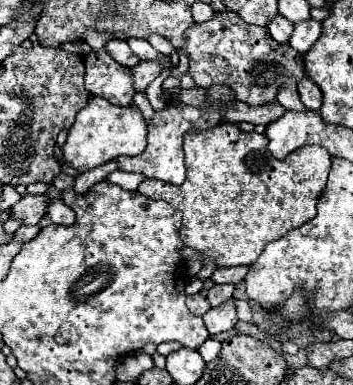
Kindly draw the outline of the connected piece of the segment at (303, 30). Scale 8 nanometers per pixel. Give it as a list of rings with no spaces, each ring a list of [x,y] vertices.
[[[306,20],[306,22],[296,22],[292,36],[290,36],[290,46],[298,52],[308,52],[310,46],[318,40],[320,36],[320,22],[316,20]]]

